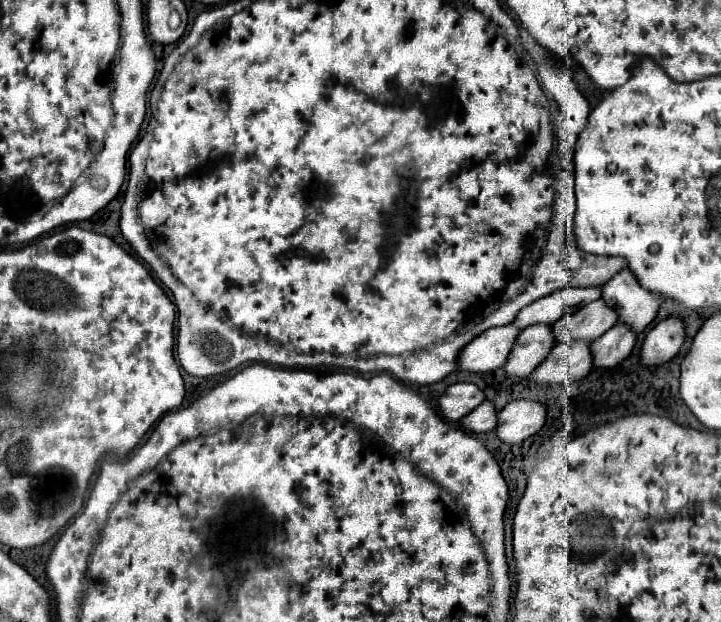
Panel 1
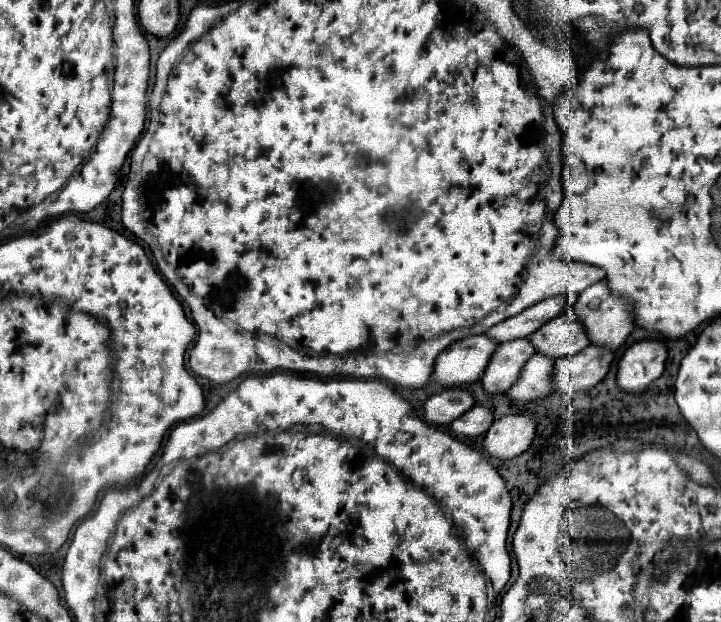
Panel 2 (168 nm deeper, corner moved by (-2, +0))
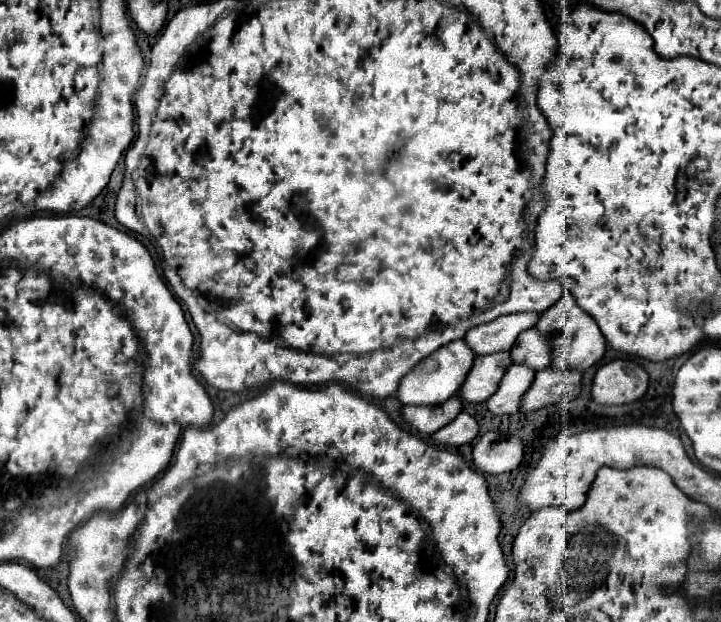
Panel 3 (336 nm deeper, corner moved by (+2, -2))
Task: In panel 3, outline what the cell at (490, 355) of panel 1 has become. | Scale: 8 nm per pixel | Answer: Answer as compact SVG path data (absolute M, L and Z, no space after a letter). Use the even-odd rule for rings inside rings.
M455 340L431 356L423 358L415 370L411 370L407 376L401 378L399 388L397 388L397 400L401 404L411 404L411 406L437 406L451 398L459 386L463 384L463 378L467 376L467 370L471 370L471 362L475 360L475 354L467 348L463 340Z

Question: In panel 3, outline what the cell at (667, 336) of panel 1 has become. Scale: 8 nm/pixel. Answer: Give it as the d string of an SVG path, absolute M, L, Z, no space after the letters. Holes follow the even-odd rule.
M615 358L603 366L593 376L591 384L591 398L597 404L629 404L639 400L649 384L647 372L627 360L627 358Z

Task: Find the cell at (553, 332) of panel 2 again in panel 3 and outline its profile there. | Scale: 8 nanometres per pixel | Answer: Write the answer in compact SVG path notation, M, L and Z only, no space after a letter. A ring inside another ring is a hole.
M533 328L519 334L509 354L513 364L525 364L535 372L547 368L547 362L551 362L551 354L547 354L547 342L543 342L543 338L539 338Z

